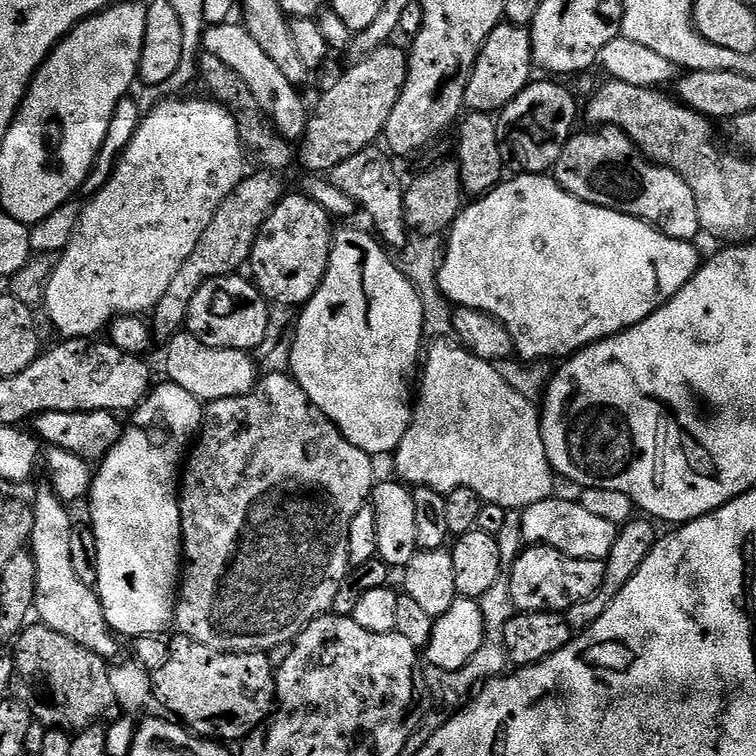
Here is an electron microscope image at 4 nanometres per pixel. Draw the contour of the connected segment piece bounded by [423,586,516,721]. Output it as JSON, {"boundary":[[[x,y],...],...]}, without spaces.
{"boundary":[[[498,586],[480,598],[485,634],[482,648],[462,670],[440,670],[432,665],[423,669],[425,691],[429,694],[430,705],[425,711],[429,716],[444,716],[447,721],[456,715],[473,695],[473,692],[489,680],[503,675],[509,665],[508,651],[505,648],[504,636],[506,624],[516,615],[513,600],[505,587]]]}

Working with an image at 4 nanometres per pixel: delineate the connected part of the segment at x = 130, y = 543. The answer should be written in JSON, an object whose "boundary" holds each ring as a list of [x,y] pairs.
{"boundary":[[[171,382],[163,383],[157,383],[152,391],[148,393],[148,397],[140,404],[140,407],[131,413],[130,419],[132,421],[126,424],[126,427],[121,431],[120,441],[107,452],[103,460],[99,461],[90,489],[90,501],[92,500],[90,527],[98,538],[98,582],[95,589],[104,607],[109,629],[121,637],[128,636],[127,638],[145,636],[146,634],[159,636],[167,633],[169,631],[167,628],[170,628],[176,615],[176,597],[182,575],[182,541],[180,539],[180,497],[178,495],[178,485],[182,479],[182,465],[185,463],[186,453],[189,451],[190,445],[195,441],[203,425],[204,413],[206,411],[205,405],[198,398],[194,398],[194,394],[190,394],[190,390],[182,390],[182,386]]]}

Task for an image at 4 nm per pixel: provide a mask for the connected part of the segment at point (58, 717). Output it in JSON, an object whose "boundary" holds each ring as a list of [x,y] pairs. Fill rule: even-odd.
{"boundary":[[[39,622],[25,627],[14,645],[16,645],[16,656],[14,655],[11,687],[16,688],[15,699],[22,701],[45,729],[60,728],[63,732],[75,734],[81,732],[83,728],[90,727],[91,724],[103,721],[105,719],[103,716],[111,708],[117,707],[114,690],[110,687],[109,661],[96,654],[95,650],[88,649]]]}

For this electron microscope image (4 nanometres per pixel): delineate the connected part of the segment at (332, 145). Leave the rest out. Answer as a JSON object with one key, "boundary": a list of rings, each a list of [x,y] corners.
{"boundary":[[[385,46],[363,55],[321,94],[320,105],[309,115],[301,148],[298,148],[299,163],[300,160],[304,163],[308,174],[327,173],[381,139],[400,92],[406,86],[408,73],[408,52],[392,47]]]}

